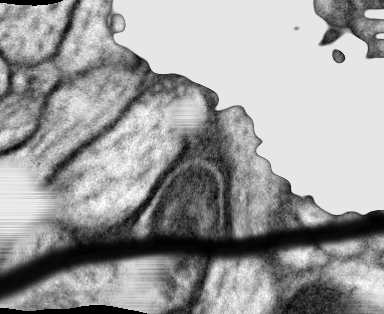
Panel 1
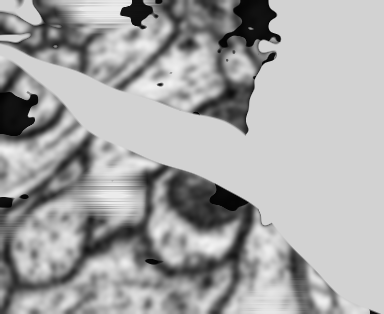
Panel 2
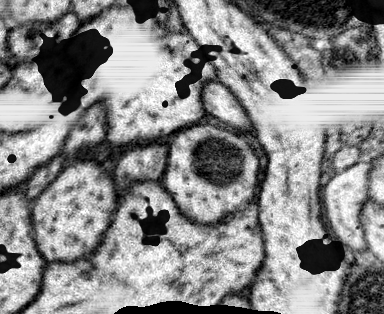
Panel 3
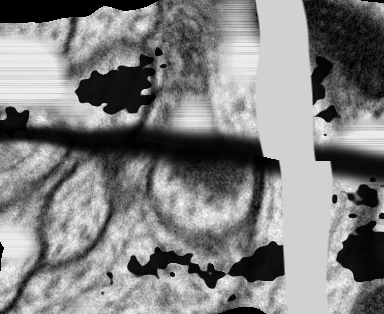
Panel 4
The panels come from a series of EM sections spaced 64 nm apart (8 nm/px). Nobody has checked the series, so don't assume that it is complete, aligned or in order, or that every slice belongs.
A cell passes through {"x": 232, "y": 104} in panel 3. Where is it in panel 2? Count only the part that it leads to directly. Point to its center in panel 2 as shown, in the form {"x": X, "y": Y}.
{"x": 240, "y": 70}

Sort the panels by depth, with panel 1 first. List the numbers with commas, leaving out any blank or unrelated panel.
1, 2, 4, 3

